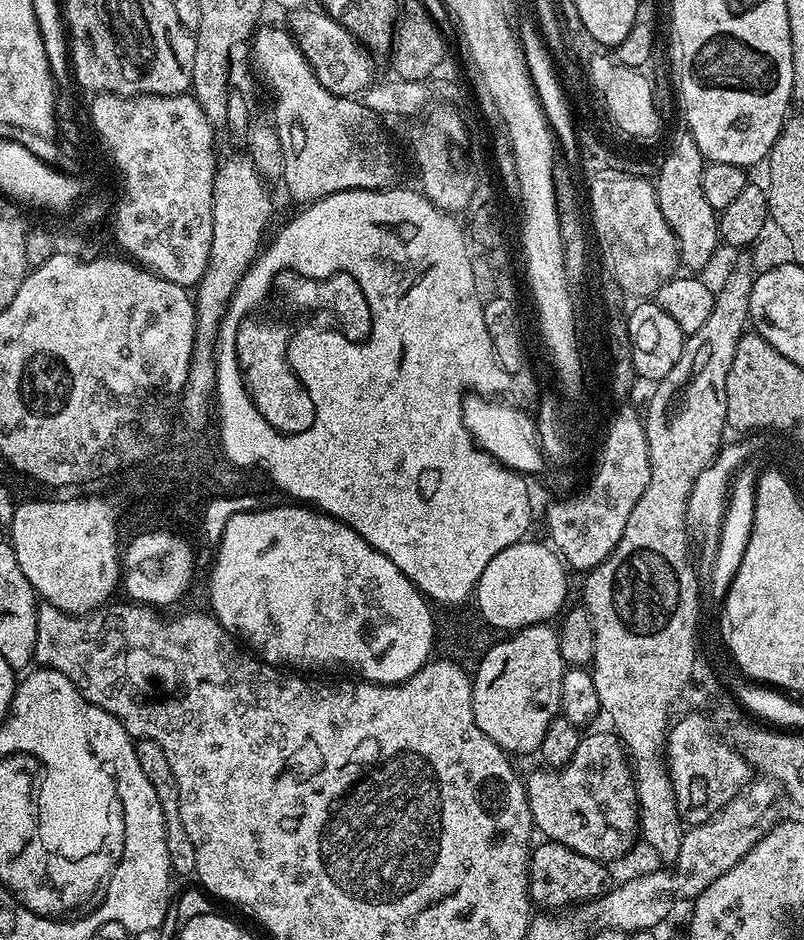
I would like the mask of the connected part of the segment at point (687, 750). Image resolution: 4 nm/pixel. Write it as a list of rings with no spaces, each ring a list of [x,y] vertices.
[[[689,711],[667,731],[666,767],[674,798],[689,825],[706,822],[739,796],[754,780],[754,769],[747,758],[731,743],[723,744],[716,737],[707,715]]]

